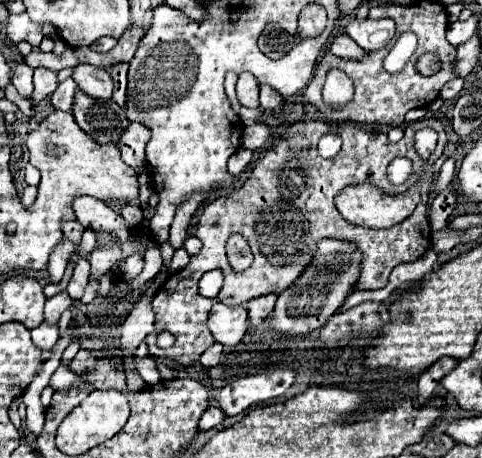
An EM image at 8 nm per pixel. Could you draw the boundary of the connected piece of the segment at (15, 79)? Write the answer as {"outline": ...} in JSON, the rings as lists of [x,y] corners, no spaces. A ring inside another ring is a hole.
{"outline":[[[25,62],[19,64],[19,66],[13,70],[11,84],[17,88],[17,92],[19,92],[21,96],[31,98],[31,92],[33,92],[33,68],[29,68]]]}

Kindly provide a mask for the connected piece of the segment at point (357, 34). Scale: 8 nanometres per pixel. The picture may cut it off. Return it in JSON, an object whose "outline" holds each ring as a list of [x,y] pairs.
{"outline":[[[390,18],[380,20],[349,20],[345,26],[347,34],[367,52],[385,48],[396,32],[396,25]]]}

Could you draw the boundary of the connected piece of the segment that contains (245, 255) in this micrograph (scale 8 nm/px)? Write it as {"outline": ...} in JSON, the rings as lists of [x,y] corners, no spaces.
{"outline":[[[233,234],[227,240],[227,260],[233,270],[245,270],[253,262],[253,254],[249,250],[247,240],[241,234]]]}

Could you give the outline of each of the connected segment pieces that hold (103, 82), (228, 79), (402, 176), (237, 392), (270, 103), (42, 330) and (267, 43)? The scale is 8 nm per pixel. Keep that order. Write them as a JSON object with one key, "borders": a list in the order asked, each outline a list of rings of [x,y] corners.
{"borders":[[[[79,64],[73,72],[73,80],[77,86],[99,100],[109,100],[113,90],[113,80],[105,68],[93,68],[91,64]]],[[[227,72],[225,74],[225,90],[227,90],[227,96],[235,108],[235,112],[239,112],[239,102],[237,102],[237,96],[235,96],[235,82],[237,82],[237,74],[235,72]]],[[[397,158],[389,164],[389,180],[393,184],[403,184],[411,174],[411,162],[405,158]]],[[[269,368],[255,376],[245,376],[219,392],[219,408],[229,416],[229,412],[243,412],[251,406],[263,404],[271,398],[285,394],[285,390],[293,384],[295,370],[293,368]]],[[[267,84],[261,86],[261,108],[263,110],[275,110],[281,106],[281,102],[283,98],[273,88],[269,88]]],[[[41,322],[41,326],[37,326],[37,328],[31,330],[31,338],[33,338],[33,344],[37,344],[37,348],[51,350],[55,346],[55,342],[59,340],[57,324]]],[[[267,26],[259,36],[259,48],[269,58],[281,58],[293,48],[293,38],[279,26]]]]}

